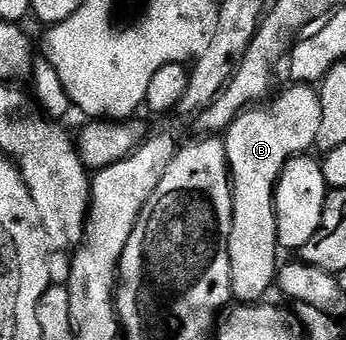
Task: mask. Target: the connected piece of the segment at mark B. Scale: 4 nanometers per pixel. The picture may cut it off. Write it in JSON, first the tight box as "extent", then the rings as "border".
{"extent":[223,86,323,304],"border":[[[313,86],[289,87],[293,88],[287,89],[282,96],[274,95],[242,111],[223,136],[233,186],[233,221],[229,235],[231,286],[233,300],[241,304],[260,301],[264,297],[261,295],[274,287],[279,267],[275,226],[277,179],[291,157],[306,155],[319,138],[323,110],[318,89]]]}

